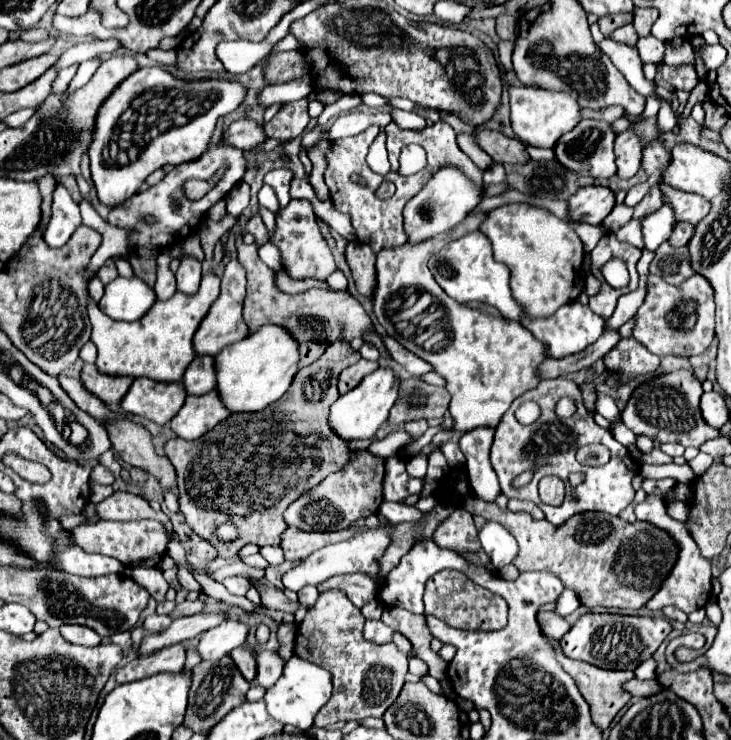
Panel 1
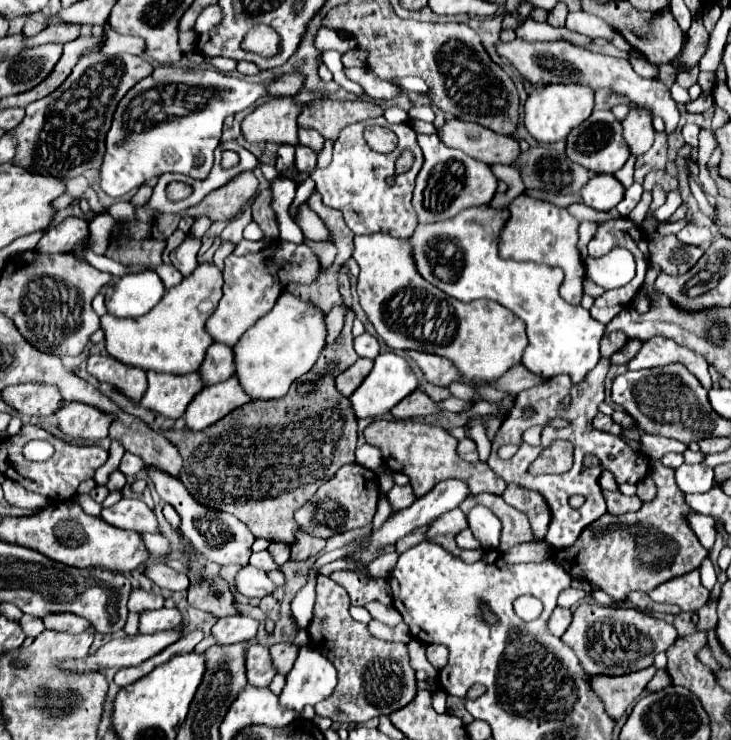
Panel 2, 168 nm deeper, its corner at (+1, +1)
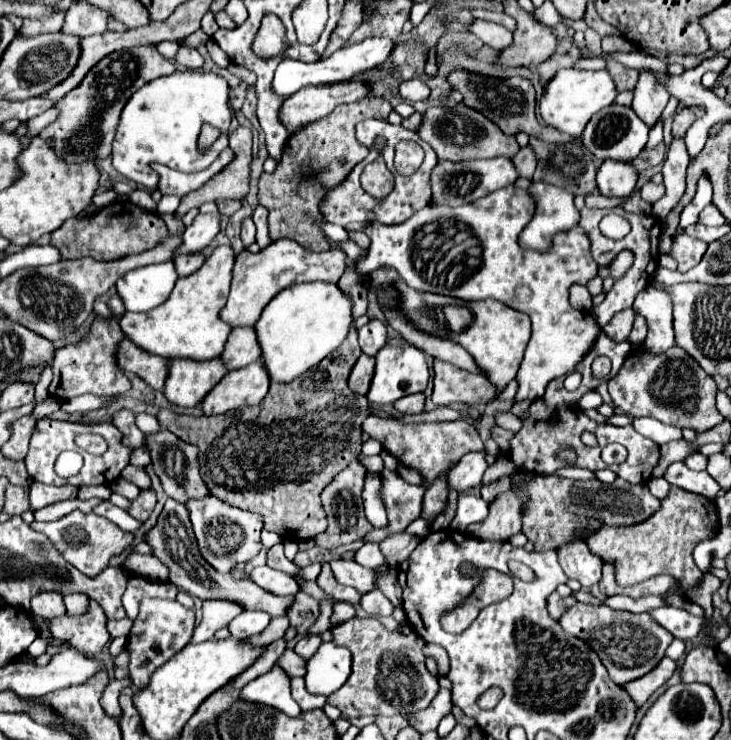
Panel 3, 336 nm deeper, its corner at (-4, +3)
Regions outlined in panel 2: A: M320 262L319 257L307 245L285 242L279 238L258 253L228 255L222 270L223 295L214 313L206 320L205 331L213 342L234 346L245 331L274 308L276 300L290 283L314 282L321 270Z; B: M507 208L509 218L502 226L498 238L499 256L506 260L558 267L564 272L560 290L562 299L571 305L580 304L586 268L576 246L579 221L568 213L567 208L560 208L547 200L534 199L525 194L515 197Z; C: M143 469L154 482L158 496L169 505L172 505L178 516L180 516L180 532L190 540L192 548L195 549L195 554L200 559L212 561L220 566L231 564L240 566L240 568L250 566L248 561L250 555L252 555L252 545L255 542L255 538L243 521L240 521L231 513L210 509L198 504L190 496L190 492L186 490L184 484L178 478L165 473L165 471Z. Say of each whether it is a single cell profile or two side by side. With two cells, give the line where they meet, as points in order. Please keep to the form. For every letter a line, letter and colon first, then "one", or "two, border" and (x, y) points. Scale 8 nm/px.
A: one
B: one
C: one

